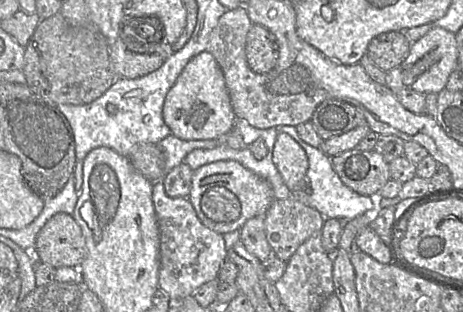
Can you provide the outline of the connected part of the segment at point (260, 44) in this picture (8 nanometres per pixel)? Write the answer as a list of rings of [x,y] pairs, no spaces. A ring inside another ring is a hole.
[[[251,24],[246,36],[245,54],[253,72],[257,74],[270,72],[279,56],[274,34],[259,24]]]

